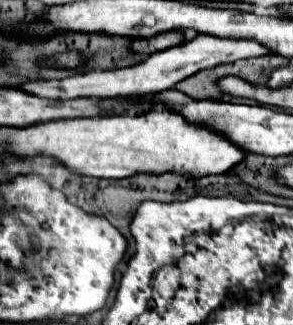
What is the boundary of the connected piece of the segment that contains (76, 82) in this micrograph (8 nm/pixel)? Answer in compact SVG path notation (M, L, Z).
M195 35L185 45L161 51L157 55L149 55L143 63L135 67L125 69L111 69L111 71L87 71L77 73L73 77L61 79L61 81L27 81L19 85L17 89L25 93L33 93L35 97L47 97L47 99L77 99L77 97L91 97L91 99L103 99L103 97L149 97L167 89L175 89L175 85L193 73L215 67L221 63L233 63L239 59L249 57L261 57L271 55L269 47L261 45L253 39L223 39L215 35Z

